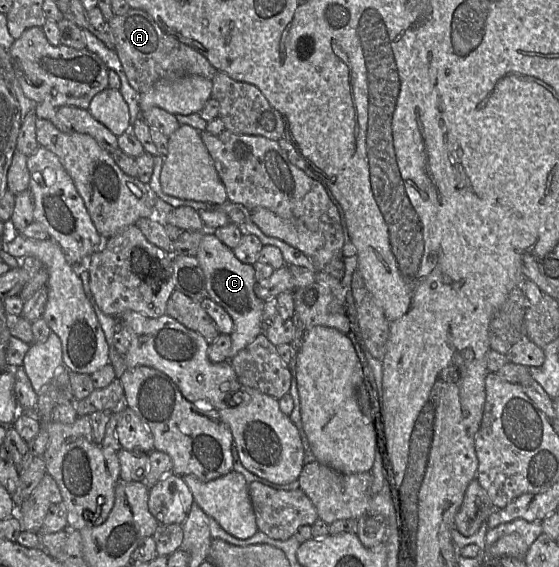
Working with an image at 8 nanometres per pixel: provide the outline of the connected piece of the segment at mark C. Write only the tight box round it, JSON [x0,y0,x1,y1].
[196,231,263,362]

